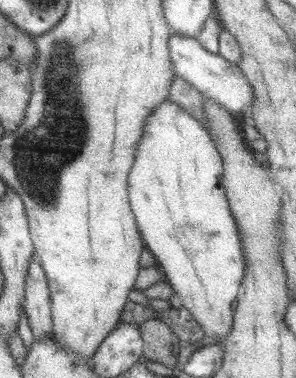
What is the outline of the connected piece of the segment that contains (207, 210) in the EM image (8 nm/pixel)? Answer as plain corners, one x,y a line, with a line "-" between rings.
166,99
160,105
157,105
156,109
148,115
147,119
148,121
146,121
146,125
144,125
146,129
144,129
142,139
140,139
142,145
138,145
138,149
136,149
136,157
134,157
134,163
131,165
127,178
127,193
131,212
135,217
135,222
143,244
146,245
146,249
148,249
148,251
154,256
156,265
165,275
165,282
171,287
173,293
179,297
182,303
181,306
192,314
192,317
204,330
207,337
217,336
221,339
220,343
222,343
222,341
225,340
226,335
228,335
233,322
234,302
237,299
240,280
244,275
245,268
243,243
240,239
235,217
230,211
224,187
222,187
222,158
216,149
213,139
209,136
208,131
202,127
202,124
199,121
196,121
191,115
188,115
188,113
186,113
179,105
176,105
176,103
171,100

